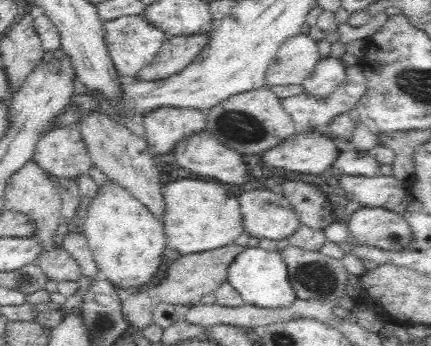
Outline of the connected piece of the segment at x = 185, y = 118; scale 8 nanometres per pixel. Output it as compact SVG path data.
M160 107L142 118L144 139L152 156L168 154L178 141L206 131L205 113L200 109Z

